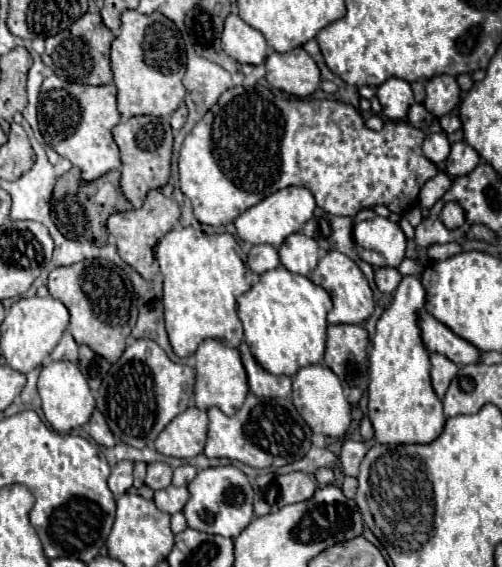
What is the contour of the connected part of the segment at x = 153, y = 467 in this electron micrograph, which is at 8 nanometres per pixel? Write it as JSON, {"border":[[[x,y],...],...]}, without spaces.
{"border":[[[149,463],[147,465],[147,479],[145,483],[151,489],[163,489],[171,485],[171,477],[173,477],[173,469],[165,463]]]}

